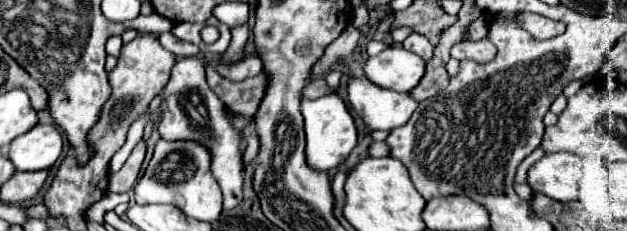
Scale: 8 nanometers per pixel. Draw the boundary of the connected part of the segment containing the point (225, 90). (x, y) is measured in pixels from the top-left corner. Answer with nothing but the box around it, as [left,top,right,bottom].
[206,63,266,117]

